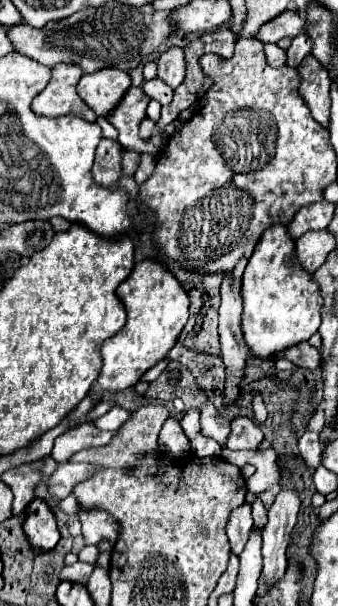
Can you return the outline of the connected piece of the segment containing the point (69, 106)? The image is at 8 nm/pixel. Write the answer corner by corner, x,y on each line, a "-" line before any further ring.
58,63
58,67
52,69
50,83
34,97
32,109
46,117
76,115
86,121
96,121
96,113
76,93
76,83
80,77
82,69
78,65

